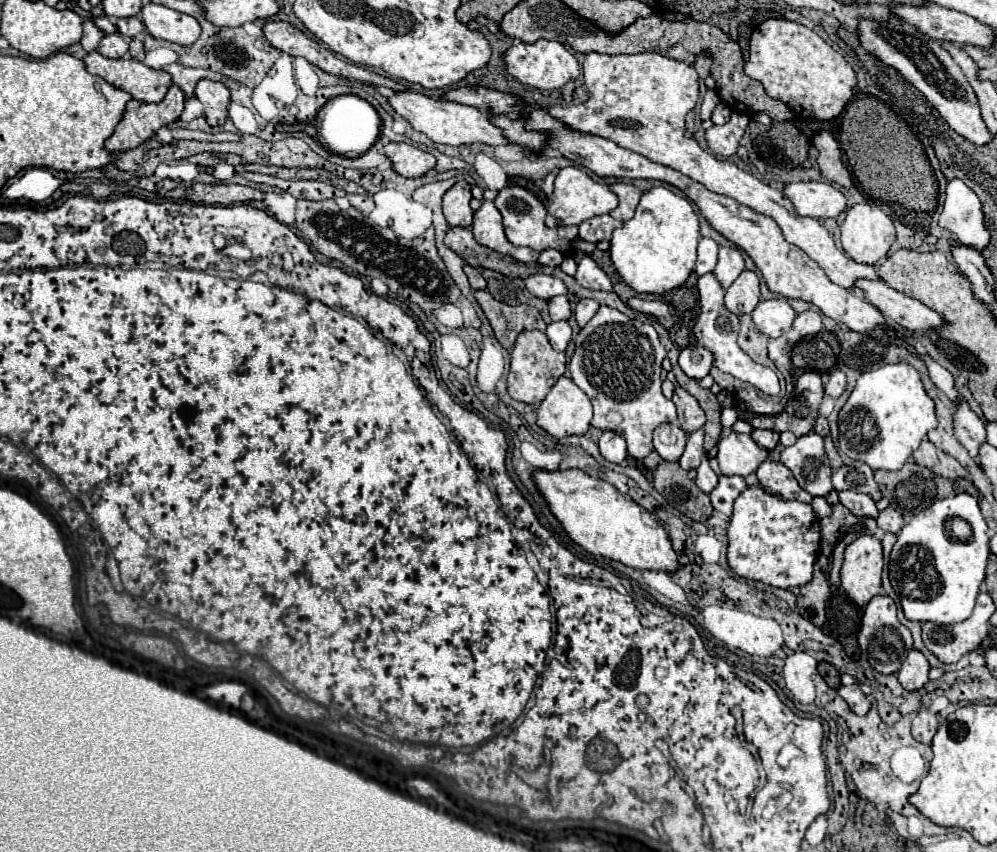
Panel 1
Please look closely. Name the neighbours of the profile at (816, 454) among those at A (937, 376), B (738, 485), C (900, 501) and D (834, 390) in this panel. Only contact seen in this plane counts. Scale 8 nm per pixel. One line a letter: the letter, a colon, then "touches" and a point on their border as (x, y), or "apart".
A: apart
B: apart
C: apart
D: apart

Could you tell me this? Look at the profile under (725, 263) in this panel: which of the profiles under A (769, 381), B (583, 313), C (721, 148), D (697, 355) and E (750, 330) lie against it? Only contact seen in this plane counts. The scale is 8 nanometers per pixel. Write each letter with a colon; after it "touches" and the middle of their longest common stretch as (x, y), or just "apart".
A: touches (718, 280)
B: apart
C: apart
D: apart
E: apart

